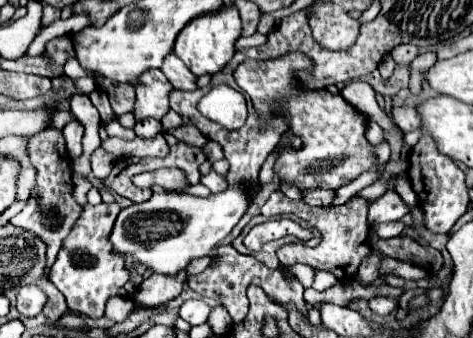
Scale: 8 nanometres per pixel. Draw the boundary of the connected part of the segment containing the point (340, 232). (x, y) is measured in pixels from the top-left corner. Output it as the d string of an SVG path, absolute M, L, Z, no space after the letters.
M276 190L270 194L270 198L266 202L266 218L274 218L274 216L282 216L282 214L298 214L298 218L302 218L308 226L316 228L322 234L320 244L314 248L308 248L304 244L284 244L282 248L278 248L278 260L282 266L292 266L296 262L302 262L312 268L332 272L338 280L348 280L352 274L356 274L360 262L370 254L368 202L362 196L352 196L342 206L316 208L316 206L308 206L304 202L292 202L280 190Z

